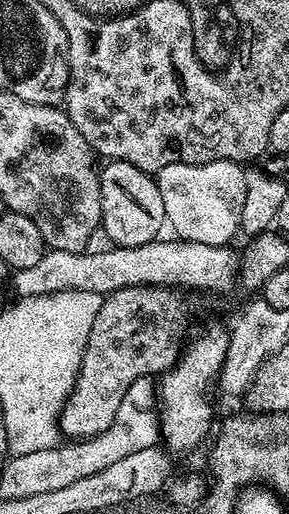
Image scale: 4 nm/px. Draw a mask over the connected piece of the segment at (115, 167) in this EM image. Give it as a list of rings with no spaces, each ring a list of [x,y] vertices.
[[[118,159],[106,162],[100,168],[101,226],[110,244],[118,247],[147,245],[162,234],[161,223],[166,222],[163,197],[159,197],[156,178],[148,171],[135,169],[127,161]]]

